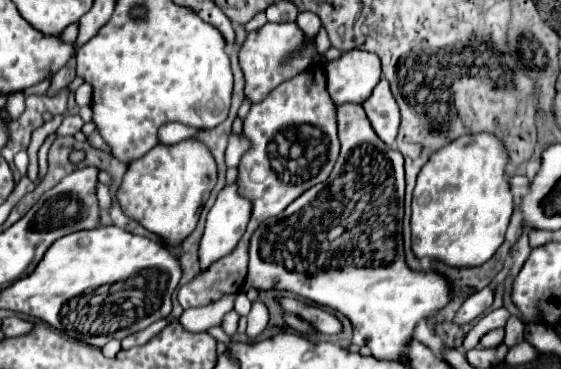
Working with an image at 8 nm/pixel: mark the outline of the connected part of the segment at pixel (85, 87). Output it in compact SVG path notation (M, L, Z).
M84 82L74 94L76 94L76 104L78 104L78 106L90 106L90 94L92 94L90 84Z

